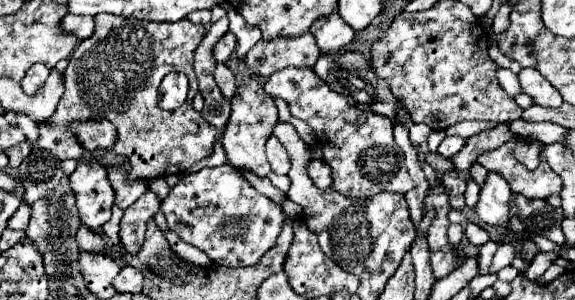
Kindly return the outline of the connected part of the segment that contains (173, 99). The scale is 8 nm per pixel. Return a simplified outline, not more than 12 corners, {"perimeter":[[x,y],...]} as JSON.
{"perimeter":[[169,73],[159,87],[159,107],[181,107],[189,91],[187,77]]}

